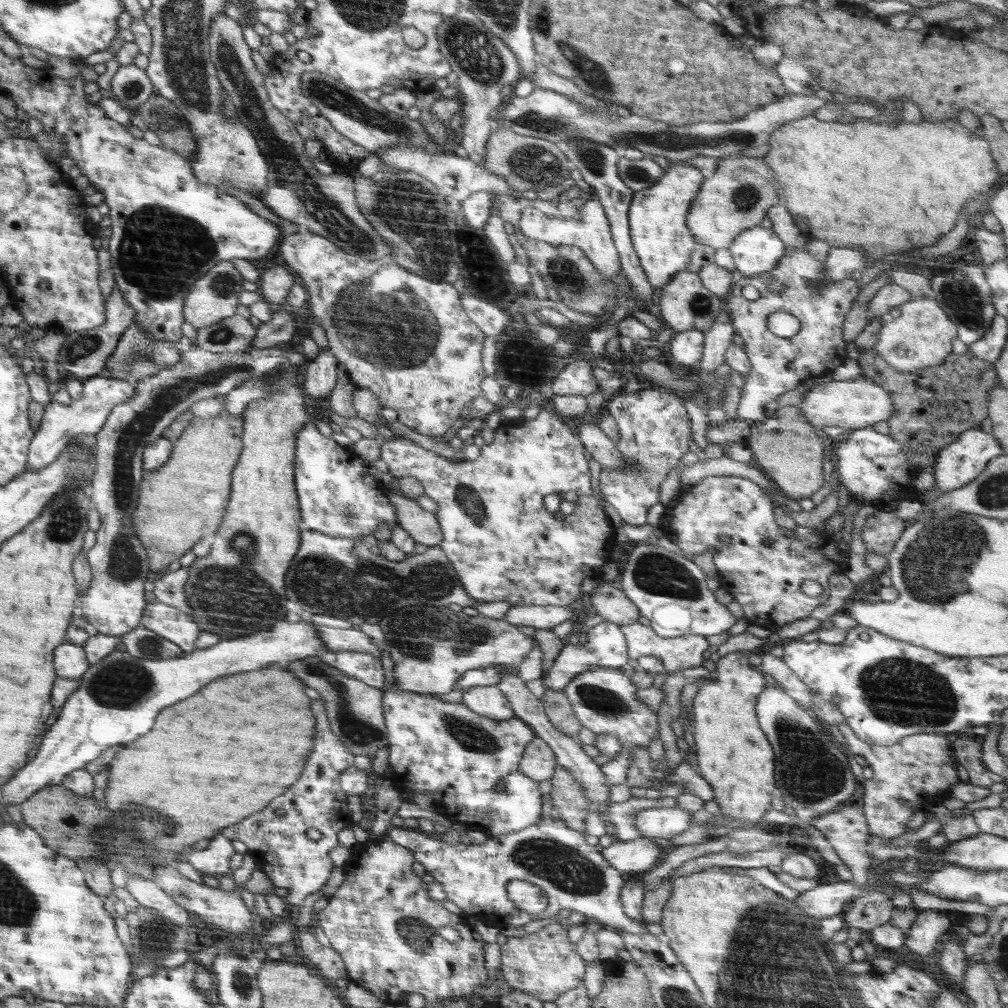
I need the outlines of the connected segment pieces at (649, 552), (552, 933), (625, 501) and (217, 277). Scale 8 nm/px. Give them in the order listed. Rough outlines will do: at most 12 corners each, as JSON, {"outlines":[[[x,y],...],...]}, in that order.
{"outlines":[[[630,546],[624,595],[660,638],[714,636],[736,617],[684,555]],[[555,923],[500,946],[507,990],[554,1002],[586,965]],[[660,386],[607,401],[626,466],[600,474],[622,521],[644,526],[689,454],[684,401]],[[230,260],[194,283],[186,322],[200,330],[234,316],[244,282]]]}

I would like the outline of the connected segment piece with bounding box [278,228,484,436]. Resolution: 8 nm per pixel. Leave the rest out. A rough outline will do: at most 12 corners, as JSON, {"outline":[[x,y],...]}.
{"outline":[[306,228],[280,256],[356,387],[442,436],[480,396],[452,283]]}

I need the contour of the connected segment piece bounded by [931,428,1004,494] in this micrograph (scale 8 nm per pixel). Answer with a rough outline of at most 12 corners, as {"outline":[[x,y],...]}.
{"outline":[[966,430],[937,454],[934,489],[962,488],[1004,452]]}

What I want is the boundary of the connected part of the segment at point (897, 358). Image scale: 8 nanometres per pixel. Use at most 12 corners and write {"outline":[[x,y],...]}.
{"outline":[[932,296],[886,319],[873,348],[914,372],[952,353],[954,321]]}

